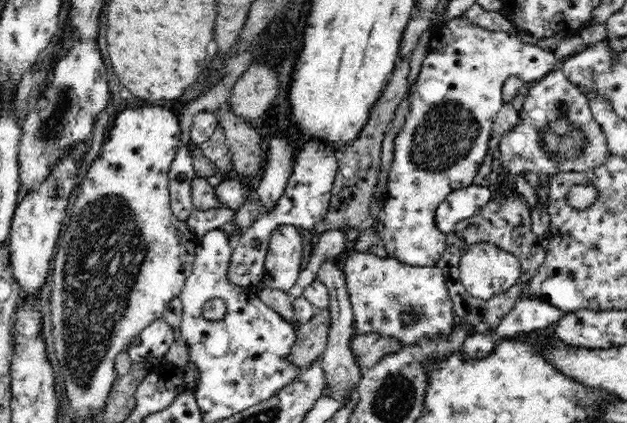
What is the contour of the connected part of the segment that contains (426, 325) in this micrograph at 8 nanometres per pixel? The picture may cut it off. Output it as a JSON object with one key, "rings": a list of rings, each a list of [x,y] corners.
{"rings":[[[345,253],[338,259],[345,274],[356,334],[378,333],[400,339],[401,347],[422,337],[446,337],[458,322],[446,279],[437,266],[410,266],[373,253]]]}

